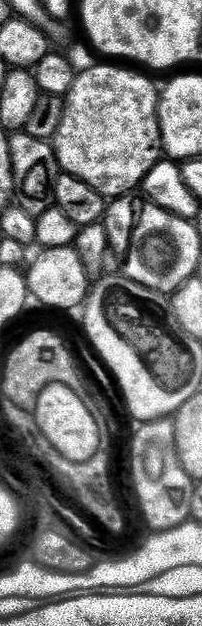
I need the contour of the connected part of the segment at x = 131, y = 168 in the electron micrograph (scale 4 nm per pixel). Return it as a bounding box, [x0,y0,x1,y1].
[54,64,164,200]

